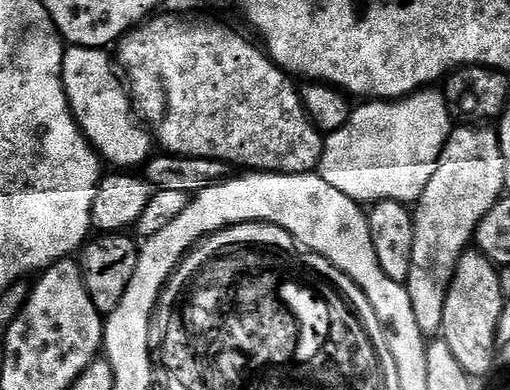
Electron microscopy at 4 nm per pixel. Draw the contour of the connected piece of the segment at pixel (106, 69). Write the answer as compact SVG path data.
M68 46L60 56L60 79L74 120L97 155L112 168L138 168L153 157L154 139L138 121L117 63L108 54L107 49Z

